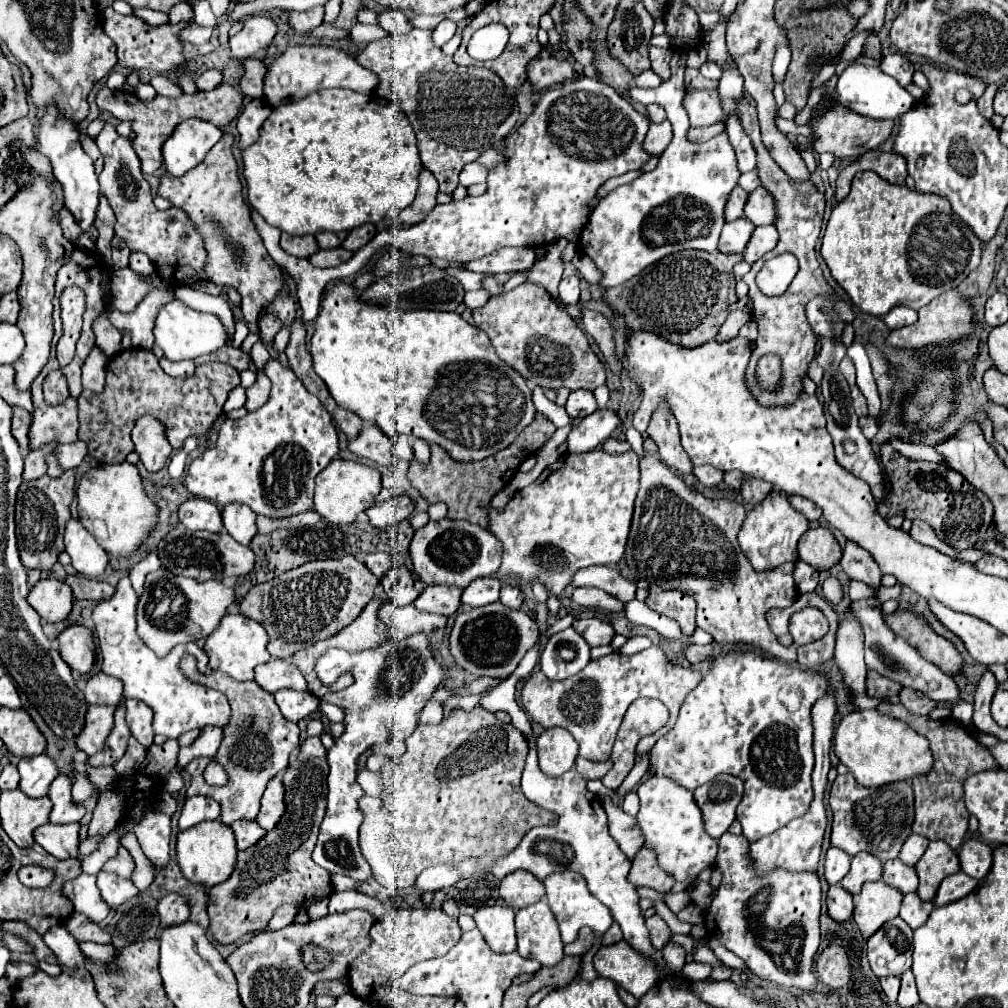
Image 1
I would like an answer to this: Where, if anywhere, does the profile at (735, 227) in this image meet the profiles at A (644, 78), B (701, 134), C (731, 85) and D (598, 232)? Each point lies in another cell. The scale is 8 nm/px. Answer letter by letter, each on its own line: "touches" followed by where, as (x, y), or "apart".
A: apart
B: apart
C: apart
D: touches (719, 235)

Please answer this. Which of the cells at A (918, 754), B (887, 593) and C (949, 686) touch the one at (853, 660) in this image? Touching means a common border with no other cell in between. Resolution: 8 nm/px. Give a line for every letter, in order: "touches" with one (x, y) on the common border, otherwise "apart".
A: touches (865, 708)
B: apart
C: touches (862, 637)

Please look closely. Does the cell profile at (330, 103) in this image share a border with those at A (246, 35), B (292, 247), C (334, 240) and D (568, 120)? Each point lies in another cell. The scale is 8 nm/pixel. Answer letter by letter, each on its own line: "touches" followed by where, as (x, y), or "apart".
A: apart
B: touches (298, 235)
C: touches (331, 231)
D: touches (263, 217)

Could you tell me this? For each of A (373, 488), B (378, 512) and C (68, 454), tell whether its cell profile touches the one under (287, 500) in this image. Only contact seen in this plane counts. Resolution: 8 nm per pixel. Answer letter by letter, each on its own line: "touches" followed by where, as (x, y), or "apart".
A: touches (315, 479)
B: apart
C: apart

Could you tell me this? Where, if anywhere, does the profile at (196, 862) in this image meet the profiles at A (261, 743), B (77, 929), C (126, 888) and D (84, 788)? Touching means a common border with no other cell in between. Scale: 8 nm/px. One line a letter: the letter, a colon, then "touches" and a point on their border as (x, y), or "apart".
A: touches (224, 822)
B: apart
C: apart
D: apart

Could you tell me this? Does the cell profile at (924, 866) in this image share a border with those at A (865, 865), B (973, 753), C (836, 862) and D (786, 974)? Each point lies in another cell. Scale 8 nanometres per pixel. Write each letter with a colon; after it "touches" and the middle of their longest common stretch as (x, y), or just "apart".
A: apart
B: touches (946, 843)
C: apart
D: apart

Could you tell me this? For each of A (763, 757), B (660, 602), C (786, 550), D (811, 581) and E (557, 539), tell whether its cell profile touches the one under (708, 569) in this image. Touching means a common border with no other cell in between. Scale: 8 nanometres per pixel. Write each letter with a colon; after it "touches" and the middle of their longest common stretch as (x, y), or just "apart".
A: touches (773, 657)
B: touches (683, 592)
C: touches (747, 556)
D: touches (793, 578)
E: touches (633, 508)

